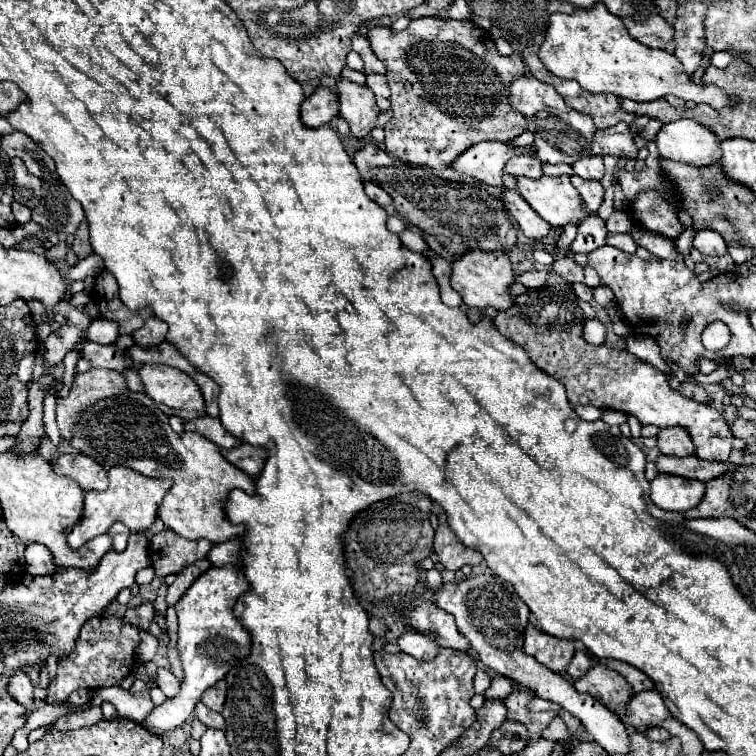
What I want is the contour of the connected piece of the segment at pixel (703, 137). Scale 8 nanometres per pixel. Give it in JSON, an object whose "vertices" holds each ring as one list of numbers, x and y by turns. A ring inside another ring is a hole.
{"vertices":[[695,120,667,122,655,140,661,158,685,162,701,168,721,160,721,146,717,134]]}

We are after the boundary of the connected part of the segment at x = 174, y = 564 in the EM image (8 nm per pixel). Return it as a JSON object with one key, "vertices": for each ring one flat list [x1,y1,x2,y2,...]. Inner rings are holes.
{"vertices":[[165,530,151,538,151,564,159,578,179,574,183,568,205,558,211,546,209,540,185,540,173,530]]}

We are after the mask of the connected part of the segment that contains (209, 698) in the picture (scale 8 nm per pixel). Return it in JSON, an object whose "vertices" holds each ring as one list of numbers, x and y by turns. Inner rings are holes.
{"vertices":[[219,680,213,688,209,688,209,690,203,692,201,702,207,708,211,708,211,710,221,712,223,710,223,704,225,704,225,694,227,694,227,684,225,684,225,680]]}

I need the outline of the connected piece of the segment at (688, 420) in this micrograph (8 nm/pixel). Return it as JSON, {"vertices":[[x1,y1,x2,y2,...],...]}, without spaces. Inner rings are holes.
{"vertices":[[551,274,549,286,543,290,527,290,515,298,509,312,499,312,495,318,497,330,521,346,529,360,559,380,567,388,569,402,593,404,601,410,613,408,619,412,633,414,641,426,653,424,657,428,681,426,689,432,695,444,695,456,709,462,725,462,731,452,733,434,721,412,709,404,697,404,691,398,681,396,669,388,663,372,651,364,639,362,633,354,619,348,593,346,581,336,583,310,577,304,577,296,571,286,567,286,557,274]]}

